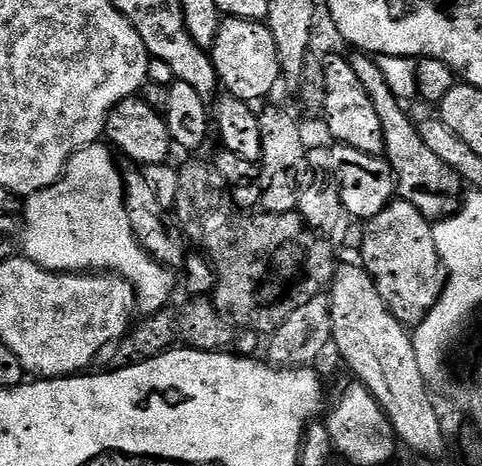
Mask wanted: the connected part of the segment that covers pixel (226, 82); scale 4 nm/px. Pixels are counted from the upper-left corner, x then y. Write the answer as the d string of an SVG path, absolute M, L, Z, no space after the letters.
M223 18L220 33L216 35L216 45L208 52L214 61L219 84L225 94L235 95L251 105L257 99L270 95L283 78L280 57L276 53L276 37L272 37L269 26L256 19Z

